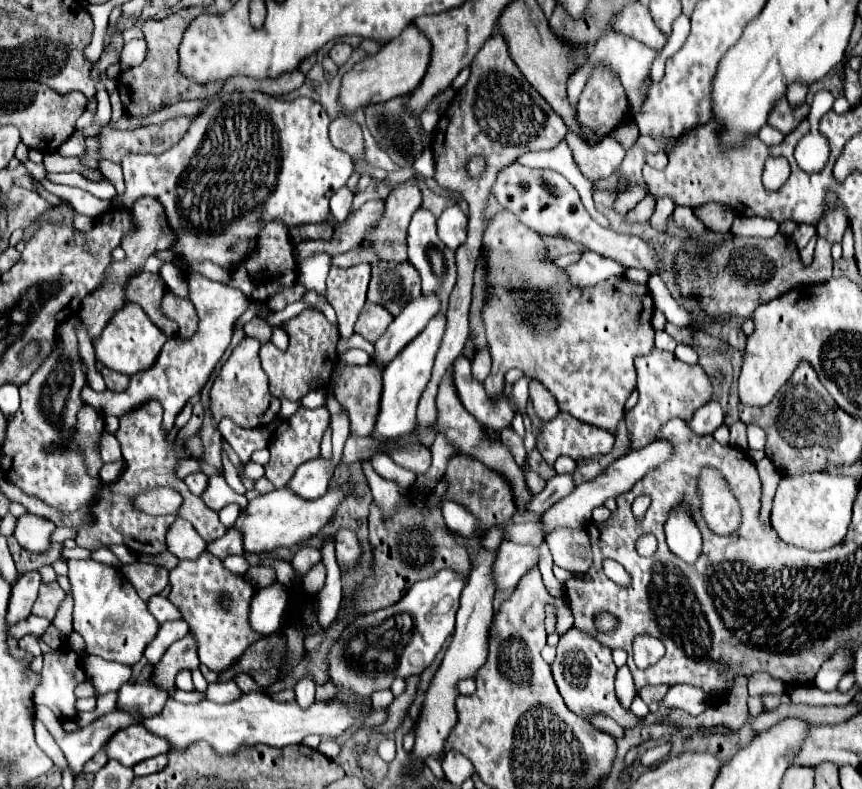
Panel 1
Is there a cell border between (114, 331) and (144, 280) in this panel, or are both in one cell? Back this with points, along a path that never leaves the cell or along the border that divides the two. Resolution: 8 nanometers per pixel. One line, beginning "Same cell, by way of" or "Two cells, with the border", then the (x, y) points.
Two cells, with the border (125, 302), (134, 302), (140, 305), (144, 313), (150, 318), (150, 321), (160, 331), (164, 332), (167, 339)

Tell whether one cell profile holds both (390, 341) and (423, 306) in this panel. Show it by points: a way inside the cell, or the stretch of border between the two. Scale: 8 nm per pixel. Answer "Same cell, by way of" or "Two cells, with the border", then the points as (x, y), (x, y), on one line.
Same cell, by way of (408, 331)

